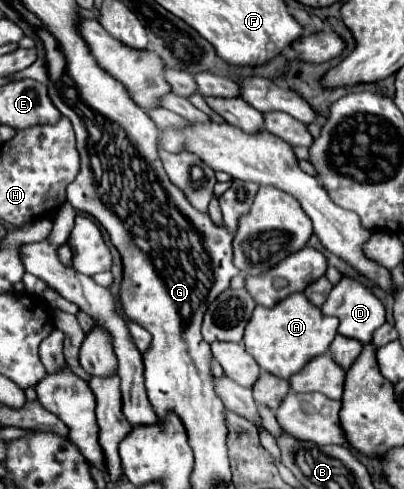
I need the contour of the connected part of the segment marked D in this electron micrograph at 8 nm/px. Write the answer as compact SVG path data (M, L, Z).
M342 277L342 281L338 285L334 285L334 289L330 291L328 299L324 301L324 305L320 309L324 315L332 315L332 317L340 319L340 327L338 327L340 335L358 339L364 345L368 345L372 341L374 331L386 321L384 305L380 303L380 299L370 289L366 289L360 281L354 281L350 277Z

